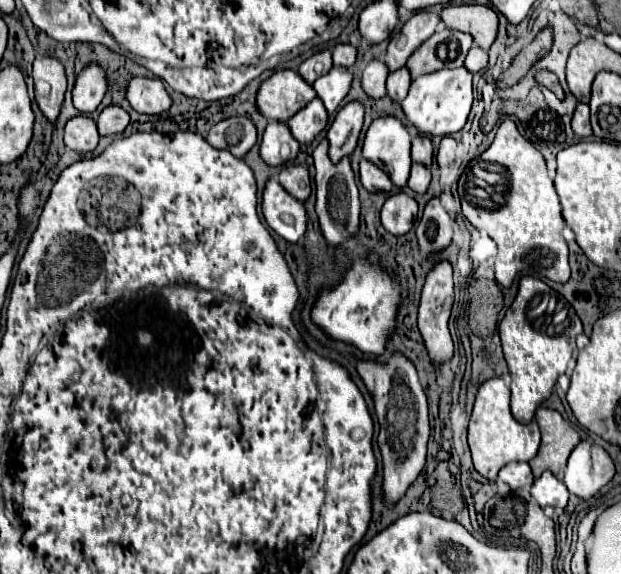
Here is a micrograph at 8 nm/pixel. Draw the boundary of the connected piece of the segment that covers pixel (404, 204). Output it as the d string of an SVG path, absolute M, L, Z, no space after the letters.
M397 192L387 198L381 208L381 224L393 236L403 236L413 228L417 218L417 202L407 192Z

